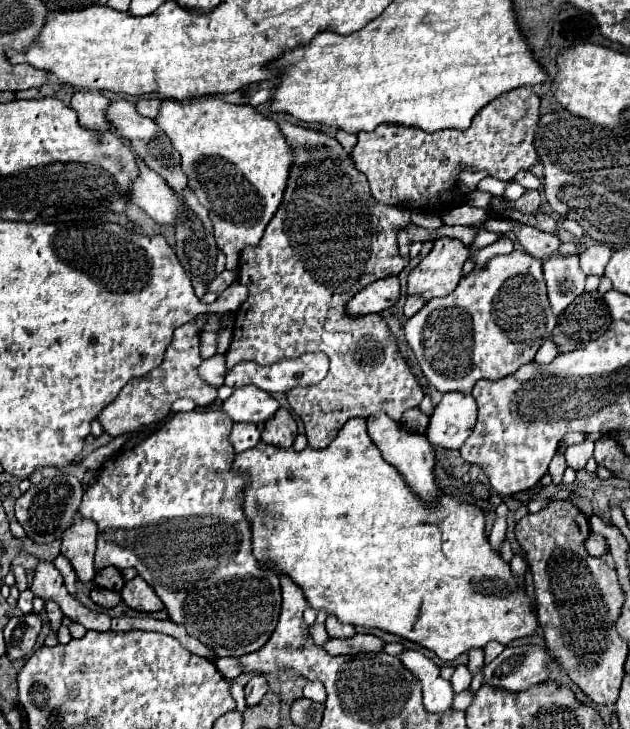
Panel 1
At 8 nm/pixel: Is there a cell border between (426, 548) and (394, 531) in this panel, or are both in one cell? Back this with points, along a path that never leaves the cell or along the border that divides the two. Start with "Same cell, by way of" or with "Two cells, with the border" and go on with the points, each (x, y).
Same cell, by way of (410, 539)

